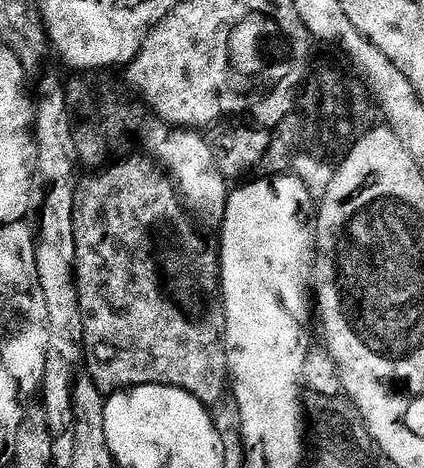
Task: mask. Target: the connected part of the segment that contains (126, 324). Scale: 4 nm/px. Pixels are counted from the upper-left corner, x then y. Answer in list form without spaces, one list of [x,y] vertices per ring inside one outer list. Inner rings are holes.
[[[144,153],[132,155],[129,159],[124,159],[121,163],[113,162],[111,165],[104,167],[103,170],[95,173],[88,173],[79,180],[76,192],[74,193],[74,242],[77,249],[76,266],[75,266],[75,281],[77,287],[77,295],[80,298],[82,325],[84,326],[84,341],[83,341],[83,362],[88,363],[87,374],[96,382],[96,388],[105,393],[115,393],[123,391],[129,387],[141,387],[142,385],[162,385],[163,387],[177,387],[186,393],[190,393],[194,397],[198,397],[198,401],[202,401],[205,405],[215,405],[225,398],[226,388],[230,383],[228,374],[228,358],[224,352],[224,317],[222,314],[222,295],[218,290],[218,255],[215,250],[208,248],[208,243],[204,239],[200,239],[200,235],[196,232],[196,227],[192,224],[193,216],[186,210],[186,203],[181,199],[176,184],[166,174],[165,169],[155,162],[152,158]]]

